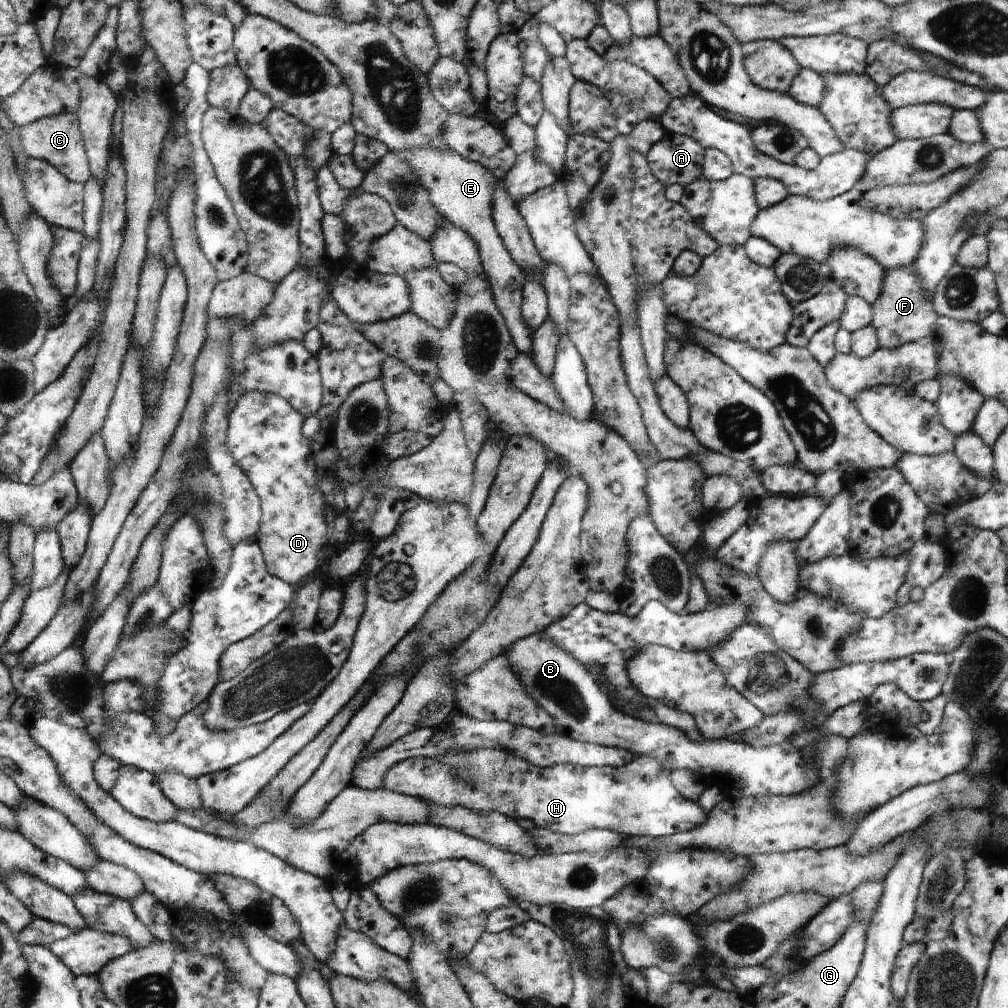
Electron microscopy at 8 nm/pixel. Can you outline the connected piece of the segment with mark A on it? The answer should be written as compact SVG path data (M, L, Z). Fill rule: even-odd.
M667 132L665 137L655 142L646 156L653 175L667 187L679 184L686 186L696 179L703 178L702 165L705 148L696 139L678 133Z

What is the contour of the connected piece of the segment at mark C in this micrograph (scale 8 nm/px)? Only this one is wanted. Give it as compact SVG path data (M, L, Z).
M62 113L19 128L19 135L21 136L21 145L32 158L49 162L71 181L84 185L94 176L90 170L85 139L81 135L80 128L80 121L74 113Z

